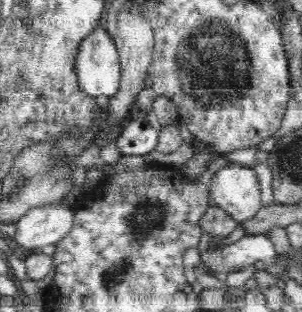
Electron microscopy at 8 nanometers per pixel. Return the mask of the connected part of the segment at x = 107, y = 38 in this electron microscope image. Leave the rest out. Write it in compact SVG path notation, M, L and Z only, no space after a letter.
M100 25L82 38L75 58L80 90L92 97L110 97L119 88L122 70L114 39Z

